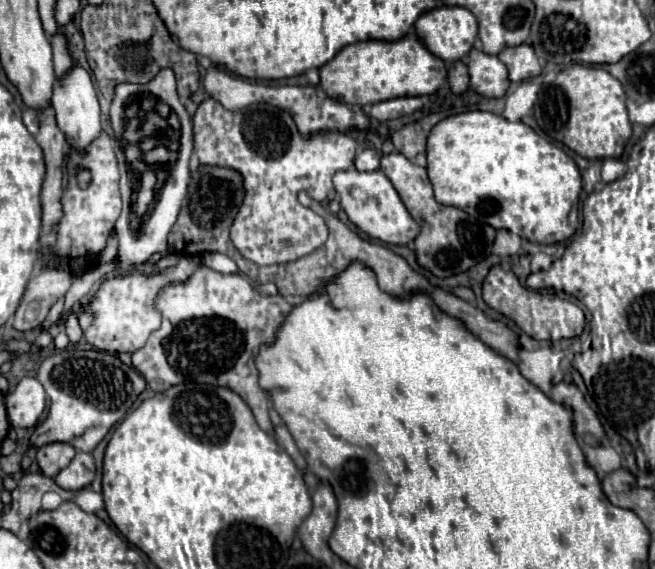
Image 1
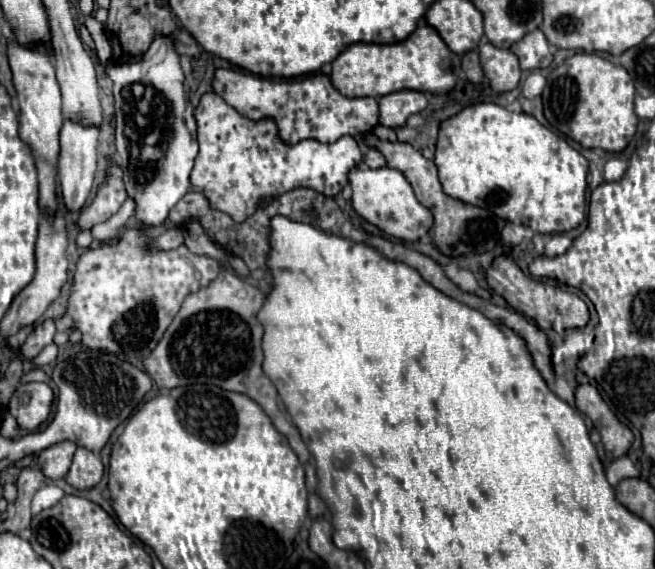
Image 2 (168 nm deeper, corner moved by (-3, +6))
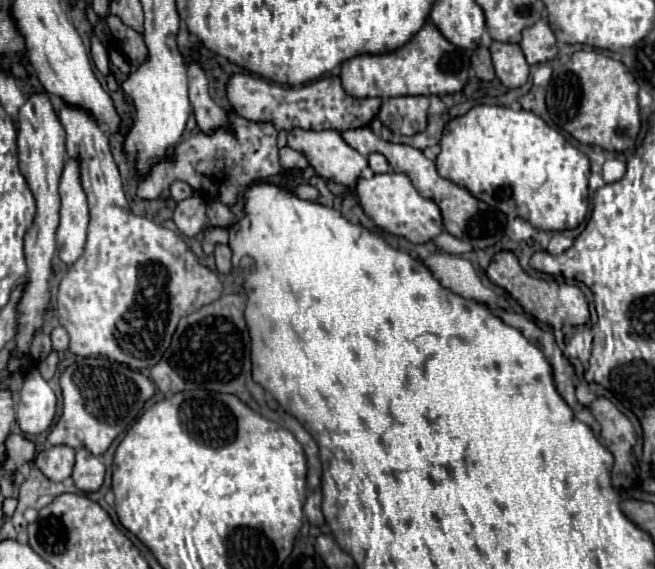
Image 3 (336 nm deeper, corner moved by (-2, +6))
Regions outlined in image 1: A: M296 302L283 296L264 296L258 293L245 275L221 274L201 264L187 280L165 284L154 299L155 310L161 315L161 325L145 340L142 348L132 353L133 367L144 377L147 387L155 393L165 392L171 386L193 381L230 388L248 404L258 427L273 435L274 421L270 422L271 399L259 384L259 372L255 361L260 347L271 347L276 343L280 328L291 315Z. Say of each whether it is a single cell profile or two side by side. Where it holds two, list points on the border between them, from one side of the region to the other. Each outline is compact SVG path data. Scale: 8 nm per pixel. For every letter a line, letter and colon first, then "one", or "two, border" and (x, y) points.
A: one

